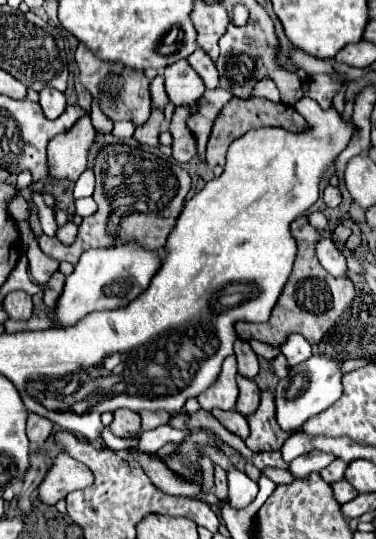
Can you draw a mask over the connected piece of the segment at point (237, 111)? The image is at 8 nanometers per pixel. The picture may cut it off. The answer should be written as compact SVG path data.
M230 98L220 116L216 118L214 122L214 128L212 128L212 136L210 136L210 142L208 142L208 152L206 152L206 160L208 160L208 166L224 166L226 162L226 150L228 146L242 134L246 134L248 130L254 130L254 128L266 128L266 126L278 126L278 128L288 128L290 132L304 132L308 128L306 120L292 108L292 106L286 106L286 104L276 104L268 98L250 98L250 100L240 100L240 98Z

